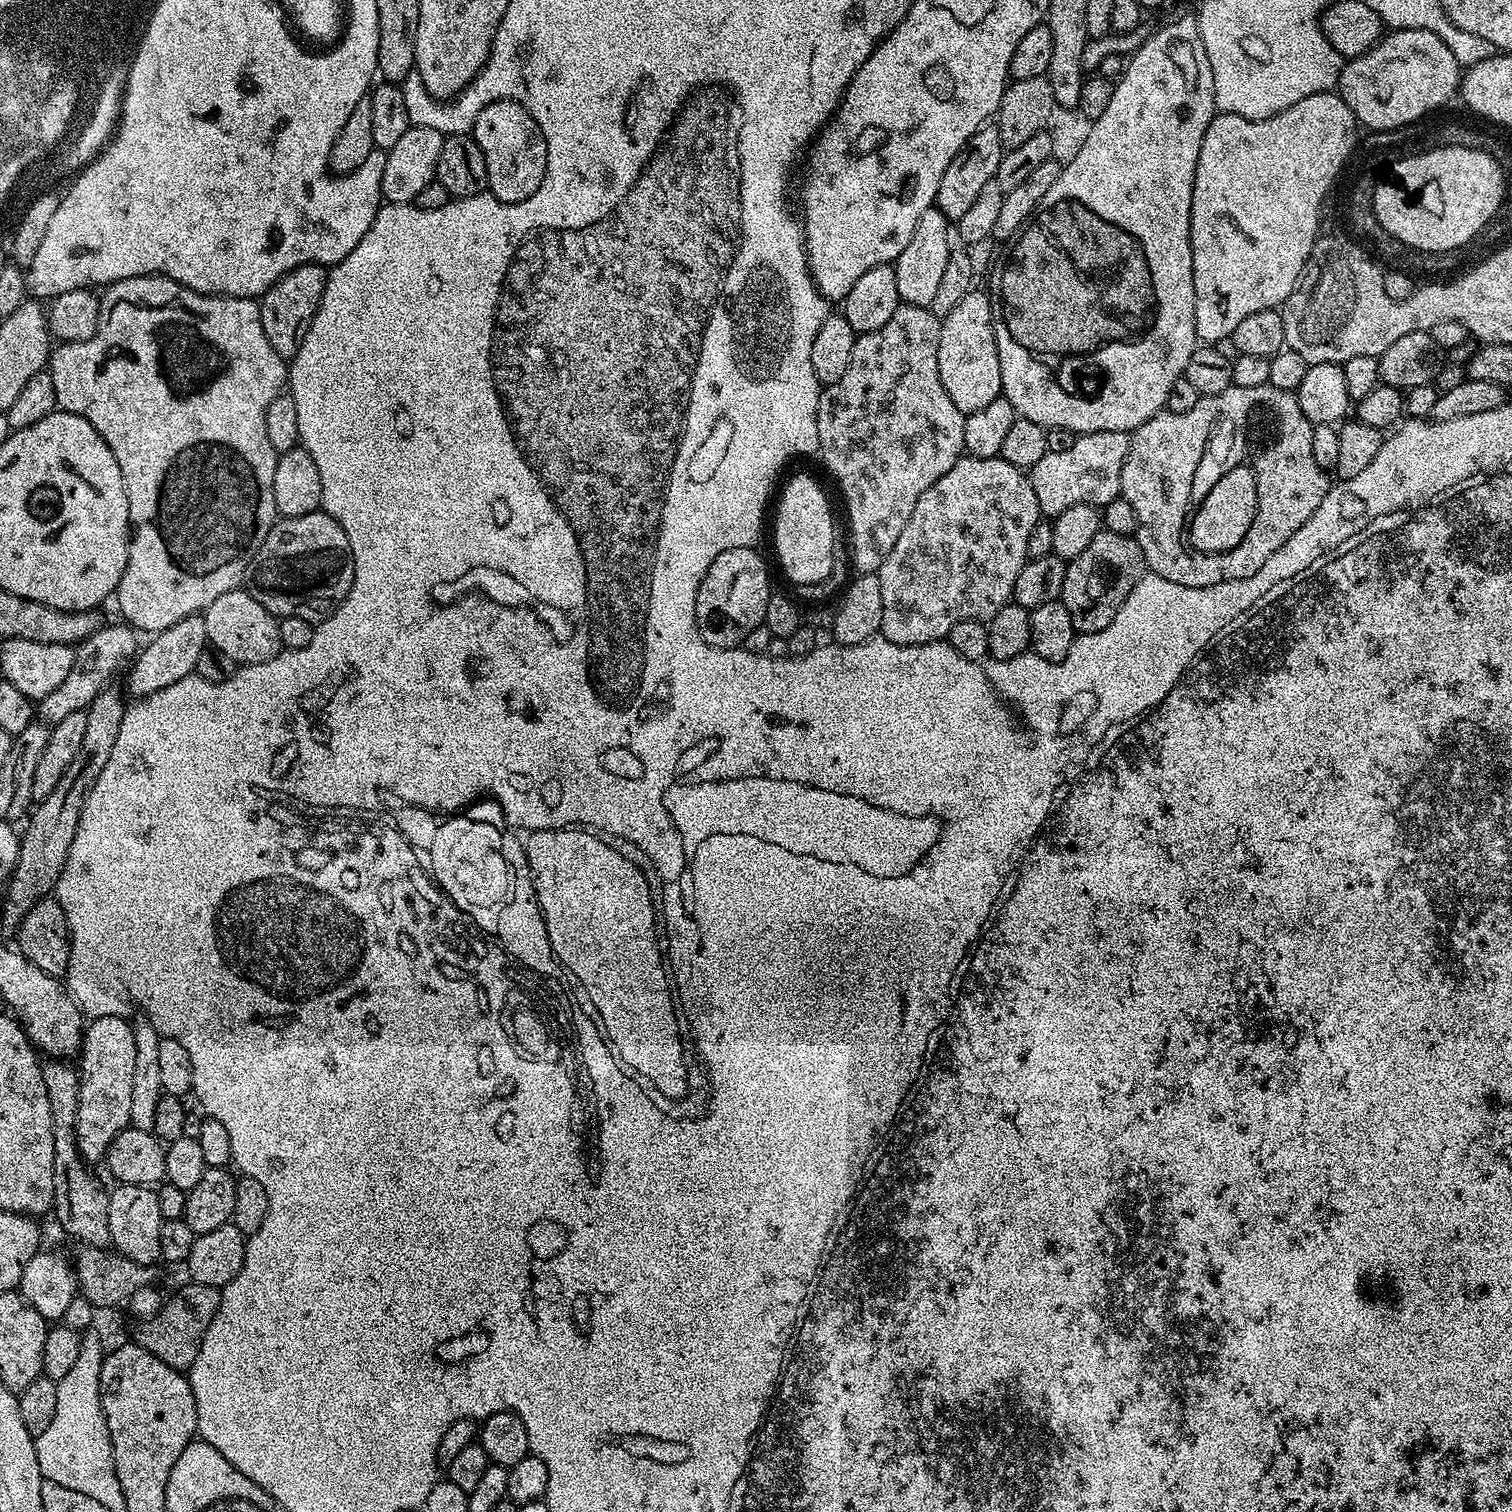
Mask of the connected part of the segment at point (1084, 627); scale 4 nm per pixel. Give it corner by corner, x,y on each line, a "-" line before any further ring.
1102,530
1078,554
1078,558
1067,561
1066,582
1062,582
1062,594
1059,601
1064,604
1070,614
1070,621
1077,633
1097,632
1110,622
1114,622
1114,614
1126,602
1130,590
1146,574
1144,555
1140,543
1131,535
1123,536

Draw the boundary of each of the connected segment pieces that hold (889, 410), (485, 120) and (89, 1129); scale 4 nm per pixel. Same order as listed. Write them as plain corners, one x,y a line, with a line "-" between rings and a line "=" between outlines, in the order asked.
901,303
898,310
894,310
894,315
890,317
890,322
882,326
882,330
873,332
861,332
854,342
854,354
850,354
850,366
838,382
827,385
821,391
818,410
816,411
816,421
818,422
818,456
824,459
824,464
828,467
830,475
836,479
836,484
840,487
840,492
844,495
844,508
848,511
848,532
852,535
852,564
860,574
879,573
882,562
886,562
886,554
894,550
894,542
898,542
898,537
902,535
906,522
910,522
910,514
914,514
914,505
918,503
918,498
954,466
960,457
965,455
964,451
964,418
965,413
954,406
954,401
950,394
946,394
946,386
942,386
942,378
938,374
938,338
940,337
941,317
932,313
931,308
914,306
913,304
=
499,100
486,106
471,124
470,134
486,158
487,191
494,199
504,204
517,204
533,196
538,186
542,186
548,165
546,133
518,102
=
98,1016
85,1027
78,1053
78,1118
76,1119
76,1141
85,1161
103,1161
108,1155
110,1142
124,1128
131,1125
130,1090
134,1090
134,1027
127,1024
124,1016

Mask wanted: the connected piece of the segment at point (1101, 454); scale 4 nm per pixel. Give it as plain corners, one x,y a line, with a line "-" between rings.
1085,432
1077,435
1074,446
1070,446
1070,450
1059,454
1049,451
1040,461
1034,462
1030,470
1030,479
1034,488
1034,498
1038,498
1041,513
1045,517
1055,518
1058,514
1062,514
1062,510
1070,510
1070,506
1079,504
1103,506
1119,497
1122,466
1126,462
1129,439
1127,432

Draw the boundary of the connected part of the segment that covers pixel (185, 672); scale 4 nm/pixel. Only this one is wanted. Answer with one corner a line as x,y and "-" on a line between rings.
203,615
187,616
165,631
155,633
151,640
152,642
145,649
143,647
137,653
130,666
132,670
128,676
126,690
135,699
144,699
195,673
199,655
208,646
204,617

